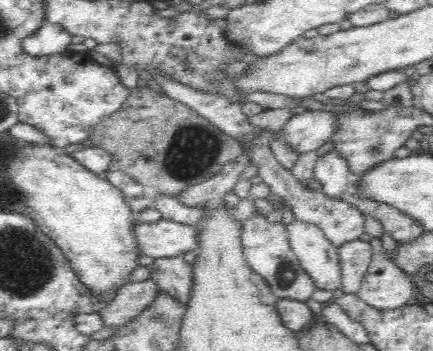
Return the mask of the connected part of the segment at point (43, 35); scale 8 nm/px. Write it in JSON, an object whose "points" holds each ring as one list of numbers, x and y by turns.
{"points":[[45,22,34,35,22,41,22,48,26,54,32,56,53,55,67,53,67,46,71,43,71,36,62,26]]}

